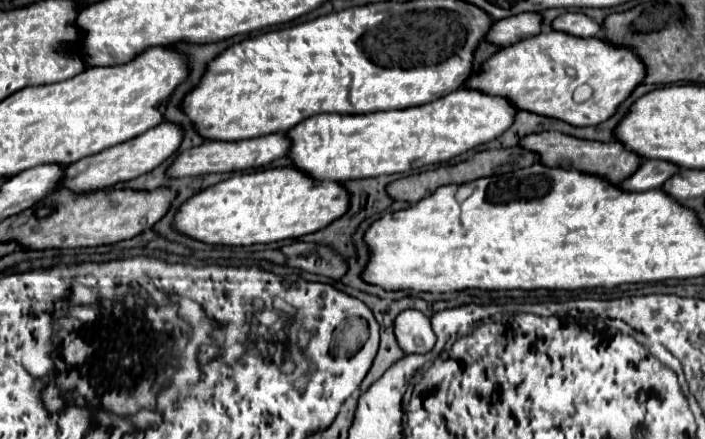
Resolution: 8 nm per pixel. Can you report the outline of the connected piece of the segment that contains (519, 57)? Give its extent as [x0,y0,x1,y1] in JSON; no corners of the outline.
[463,31,645,127]

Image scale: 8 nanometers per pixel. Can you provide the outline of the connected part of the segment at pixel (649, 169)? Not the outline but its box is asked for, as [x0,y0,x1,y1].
[619,159,679,191]

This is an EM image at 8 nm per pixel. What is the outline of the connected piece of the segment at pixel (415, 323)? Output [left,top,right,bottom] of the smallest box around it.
[395,309,435,353]

